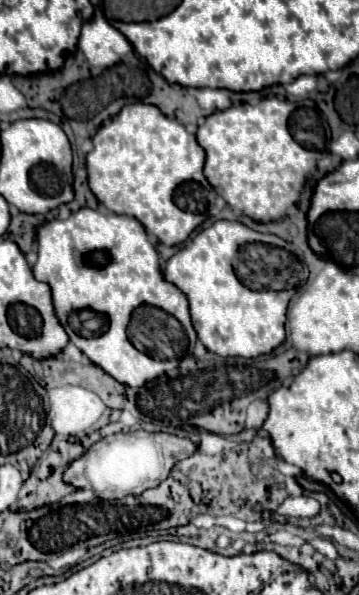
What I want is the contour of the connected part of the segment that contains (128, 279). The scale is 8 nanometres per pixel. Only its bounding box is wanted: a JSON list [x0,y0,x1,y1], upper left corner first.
[32,206,196,386]

